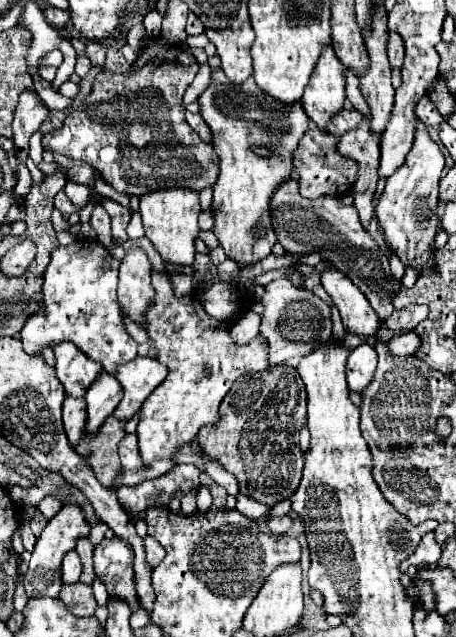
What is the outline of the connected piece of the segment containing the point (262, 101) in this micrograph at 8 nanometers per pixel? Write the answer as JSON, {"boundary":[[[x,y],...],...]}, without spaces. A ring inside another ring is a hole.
{"boundary":[[[255,82],[247,86],[247,96],[221,96],[217,88],[217,84],[211,84],[199,96],[201,116],[213,132],[213,146],[221,166],[219,180],[213,186],[213,234],[219,238],[227,258],[235,260],[239,268],[245,268],[267,258],[277,242],[269,216],[269,198],[273,190],[285,178],[289,178],[293,170],[293,150],[297,148],[299,138],[305,134],[309,118],[301,102],[283,106],[275,98],[265,96]],[[251,146],[269,146],[269,158],[255,156]]]}

